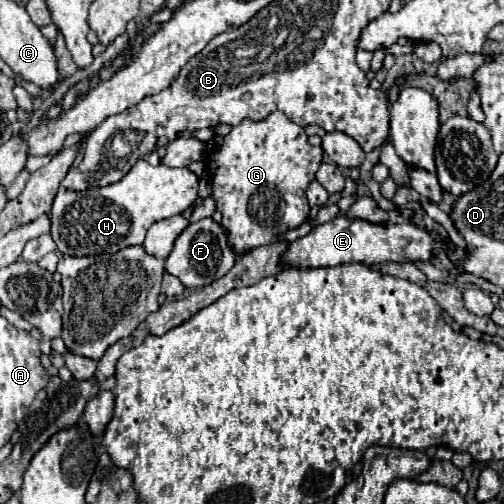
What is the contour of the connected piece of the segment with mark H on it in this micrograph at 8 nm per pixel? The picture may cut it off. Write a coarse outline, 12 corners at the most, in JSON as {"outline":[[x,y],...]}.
{"outline":[[140,159],[118,183],[60,189],[64,255],[142,245],[198,199],[188,167]]}

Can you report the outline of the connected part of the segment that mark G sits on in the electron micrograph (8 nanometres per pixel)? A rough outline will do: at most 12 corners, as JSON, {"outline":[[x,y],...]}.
{"outline":[[274,111],[210,153],[236,255],[308,219],[322,147]]}

